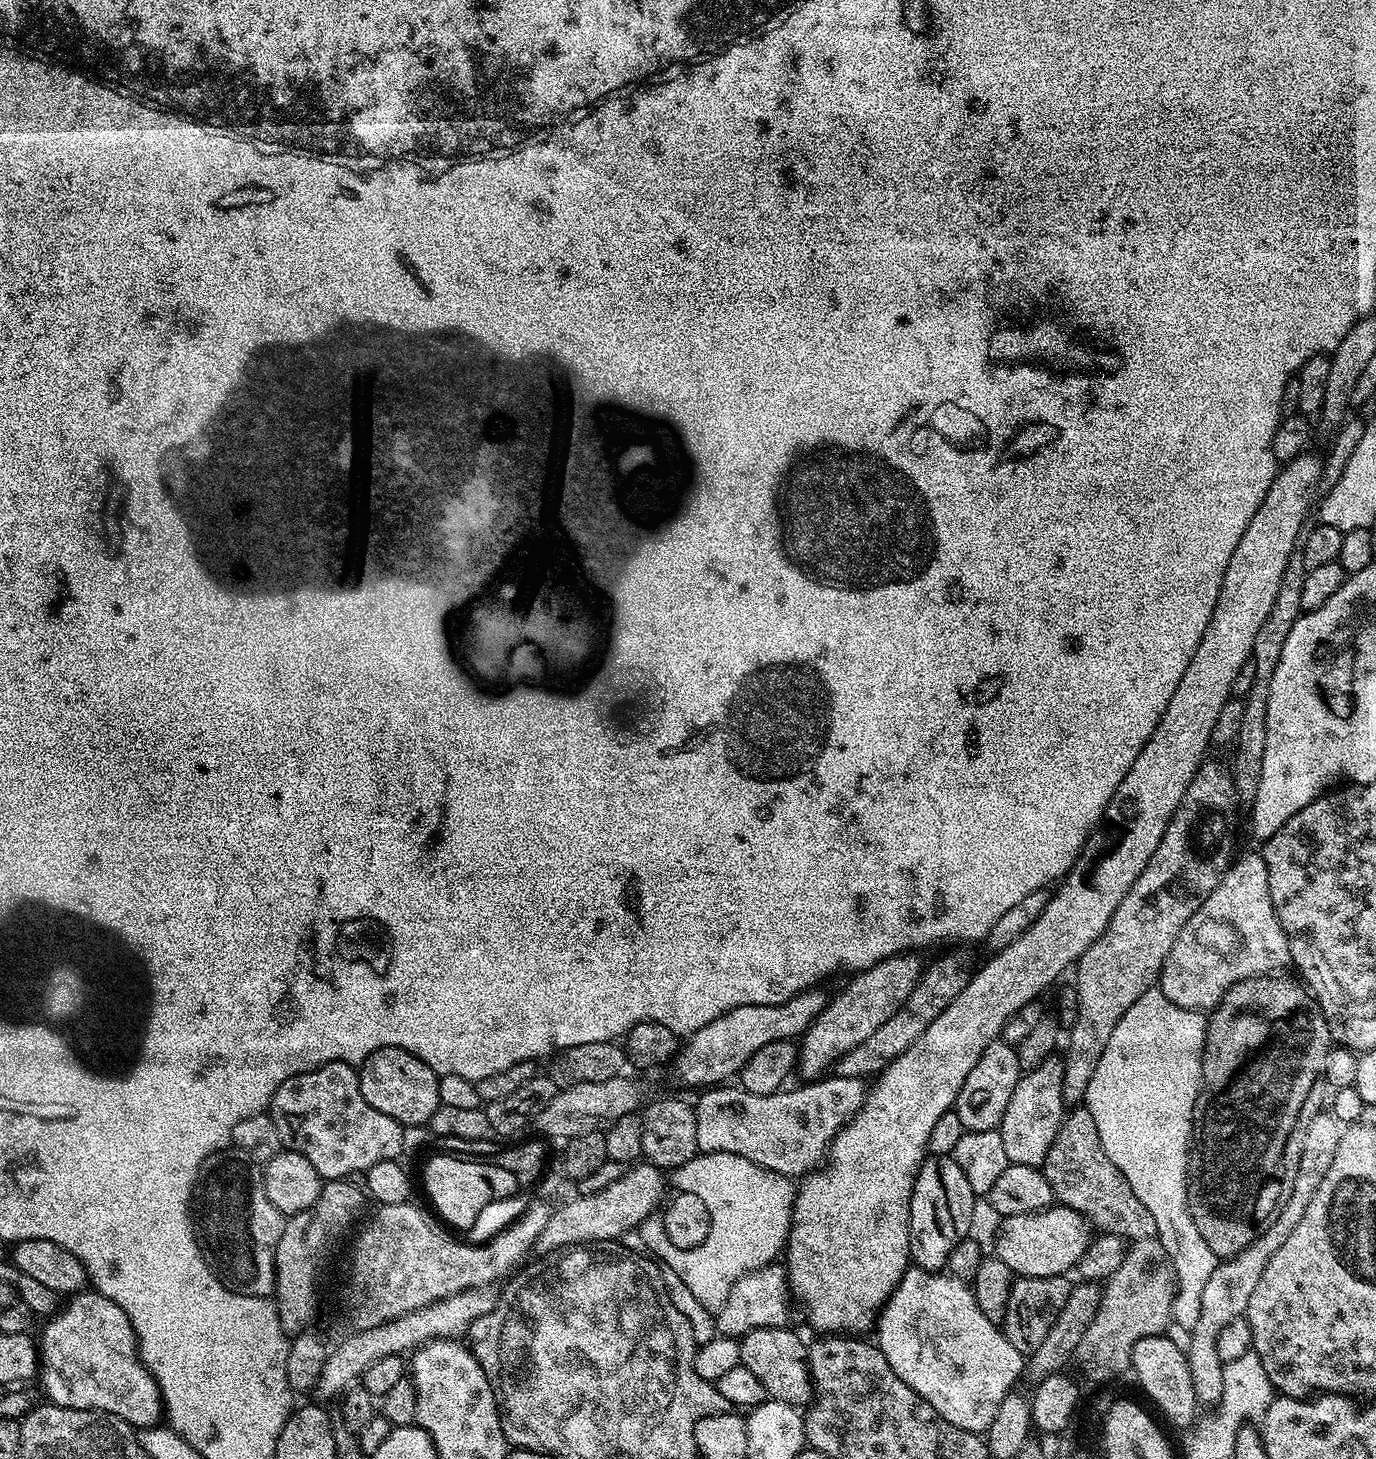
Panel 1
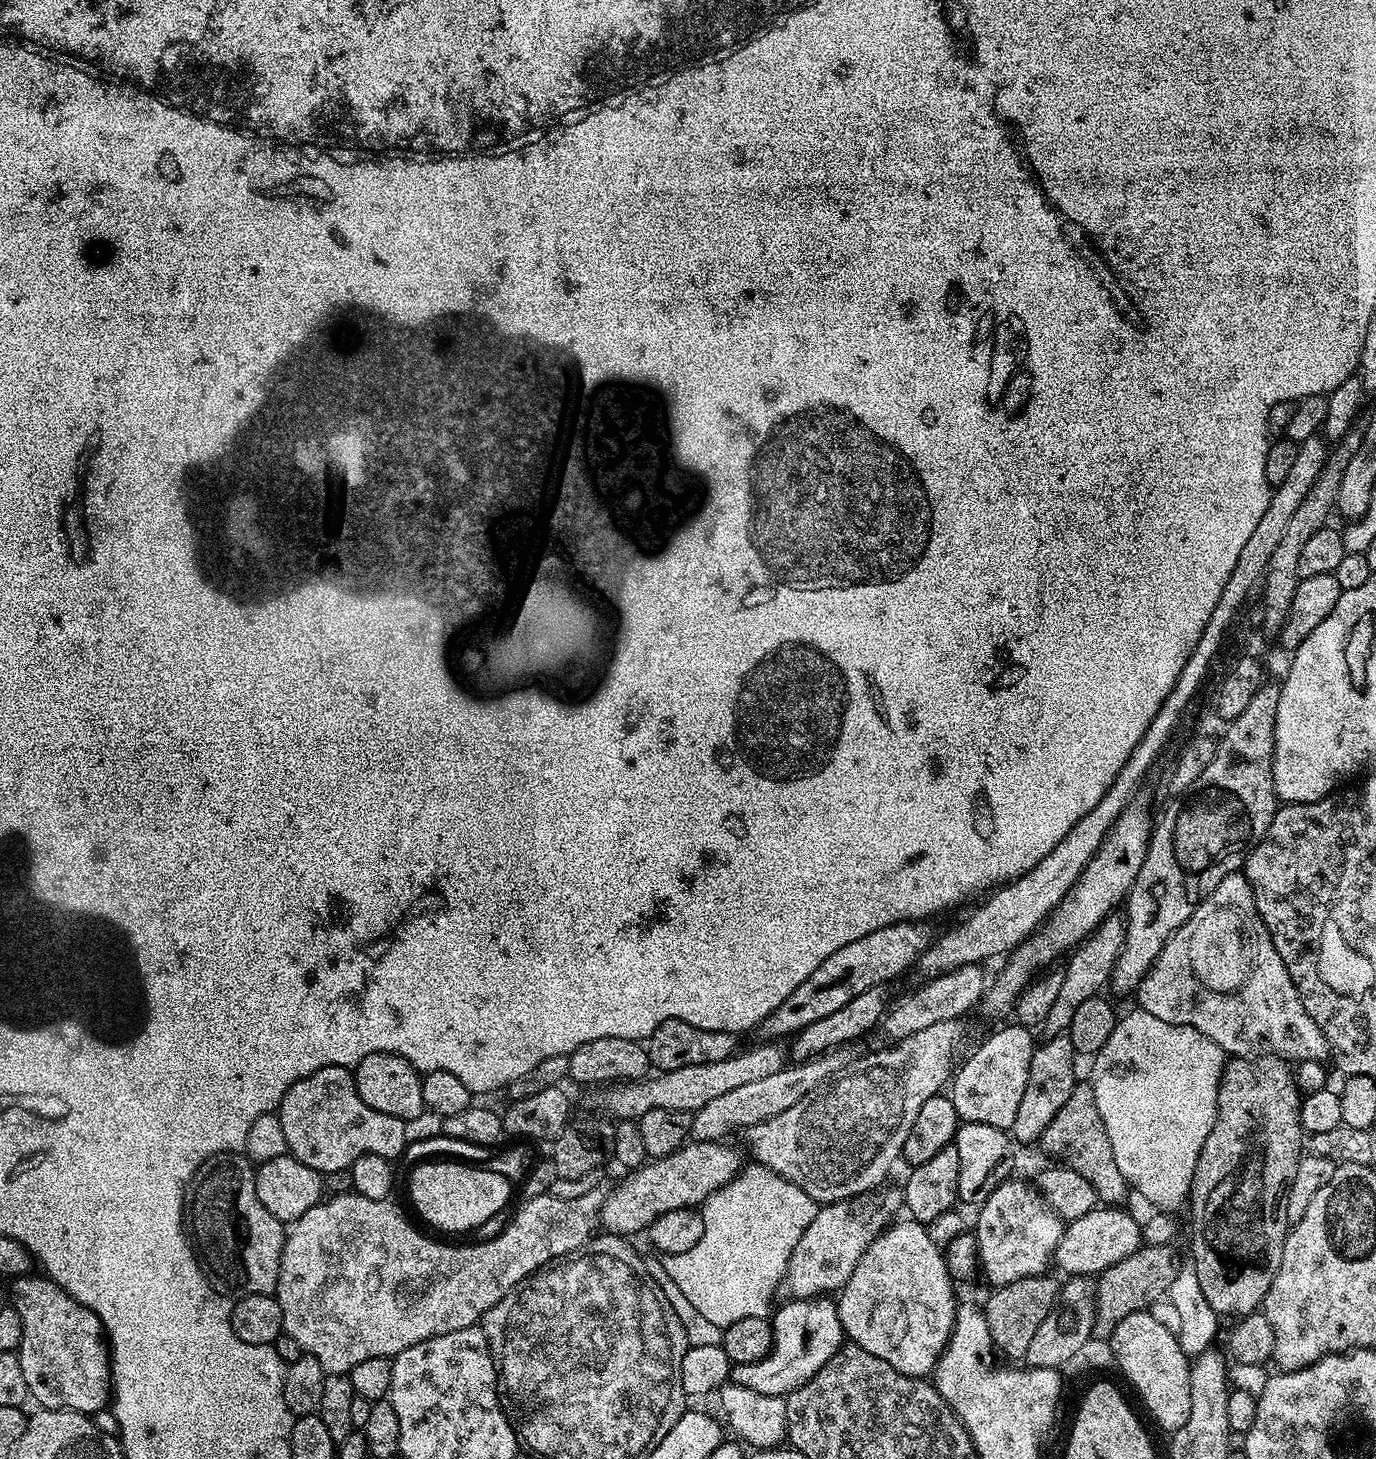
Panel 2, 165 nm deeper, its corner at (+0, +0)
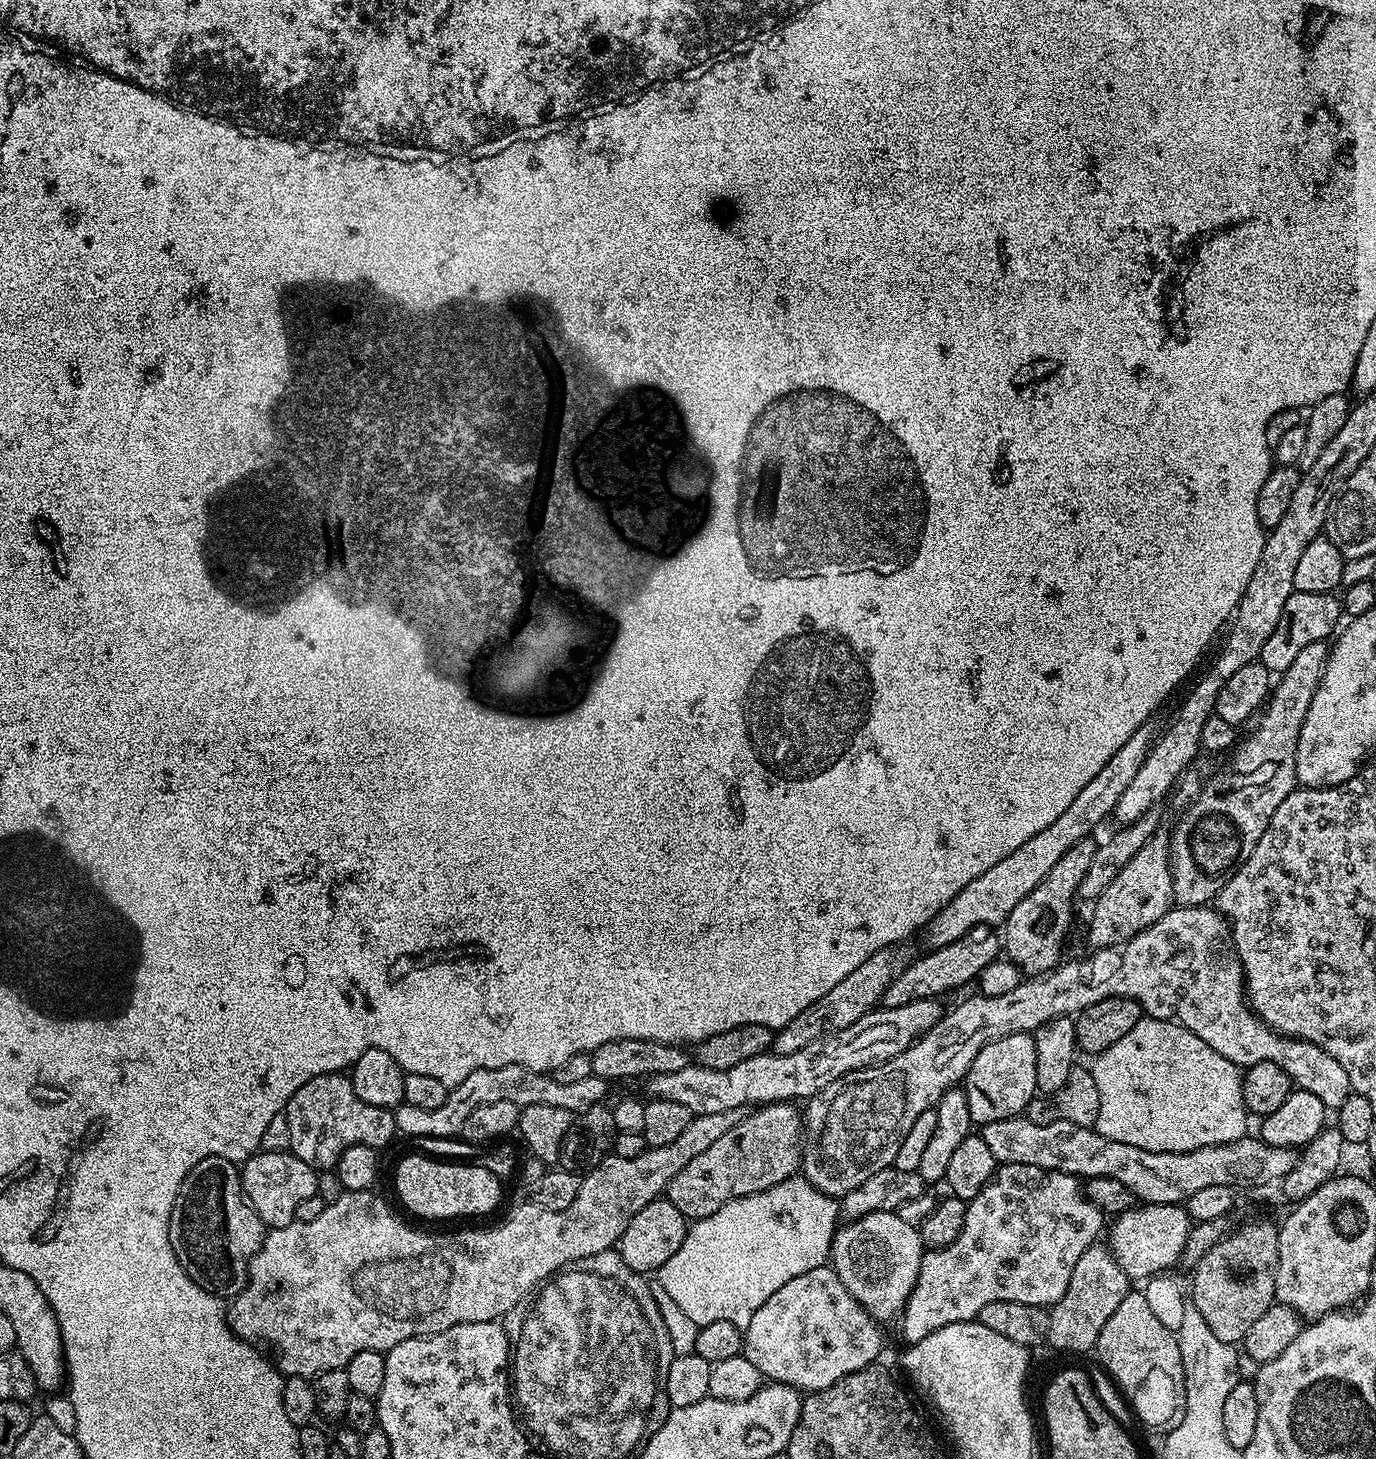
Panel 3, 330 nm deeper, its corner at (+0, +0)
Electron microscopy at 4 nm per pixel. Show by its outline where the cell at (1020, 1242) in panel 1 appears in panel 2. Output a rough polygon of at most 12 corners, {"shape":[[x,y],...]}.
{"shape":[[1120,1206],[1067,1221],[1055,1267],[1095,1277],[1142,1247]]}

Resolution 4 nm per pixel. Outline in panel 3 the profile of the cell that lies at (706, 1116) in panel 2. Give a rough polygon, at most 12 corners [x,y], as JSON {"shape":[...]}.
{"shape":[[742,1122],[610,1154],[566,1210],[431,1236],[375,1191],[265,1235],[227,1305],[285,1377],[499,1321]]}

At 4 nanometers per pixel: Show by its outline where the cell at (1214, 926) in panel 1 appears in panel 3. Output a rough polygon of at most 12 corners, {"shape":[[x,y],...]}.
{"shape":[[1173,906],[1119,950],[973,994],[802,1108],[842,1198],[1003,1036],[1125,996],[1335,1110],[1346,1070],[1252,1011],[1230,925]]}

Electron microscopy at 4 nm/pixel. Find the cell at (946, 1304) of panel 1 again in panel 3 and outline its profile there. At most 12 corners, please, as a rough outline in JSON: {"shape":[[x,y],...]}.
{"shape":[[895,1212],[841,1223],[830,1266],[877,1322],[895,1321],[926,1249]]}

